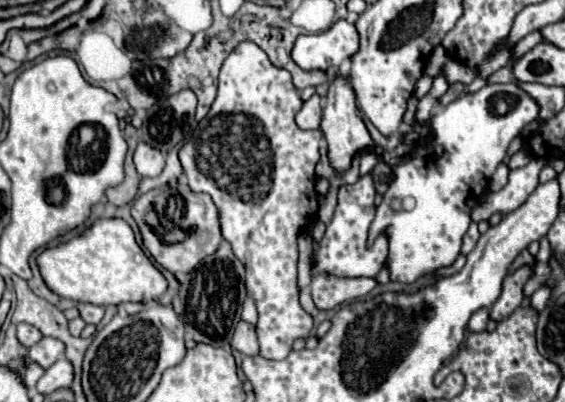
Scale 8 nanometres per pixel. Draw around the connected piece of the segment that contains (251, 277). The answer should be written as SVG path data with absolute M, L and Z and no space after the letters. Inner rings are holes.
M242 41L222 63L218 77L218 95L208 115L198 123L192 137L178 151L184 175L192 191L208 193L218 207L222 237L232 245L234 255L246 267L246 289L258 309L256 333L260 355L266 359L284 359L292 351L294 339L310 337L314 319L300 307L296 287L298 235L306 229L318 211L316 163L320 161L320 129L298 129L294 117L302 107L298 89L286 69L274 67L268 55L254 43Z

